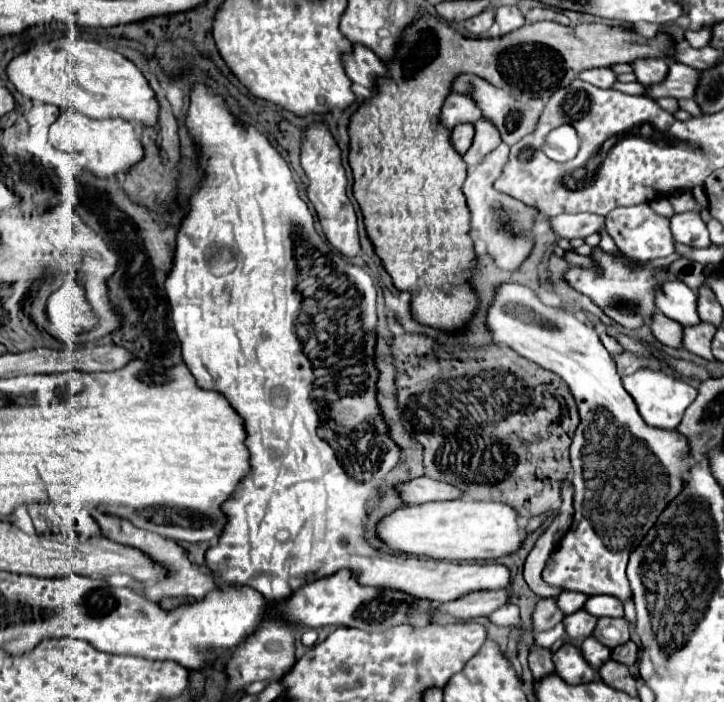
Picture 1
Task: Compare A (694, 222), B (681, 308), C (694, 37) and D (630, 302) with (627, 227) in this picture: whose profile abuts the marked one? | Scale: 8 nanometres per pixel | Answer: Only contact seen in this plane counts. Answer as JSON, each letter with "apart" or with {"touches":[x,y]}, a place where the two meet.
{"A":{"touches":[670,230]},"B":"apart","C":"apart","D":{"touches":[634,259]}}

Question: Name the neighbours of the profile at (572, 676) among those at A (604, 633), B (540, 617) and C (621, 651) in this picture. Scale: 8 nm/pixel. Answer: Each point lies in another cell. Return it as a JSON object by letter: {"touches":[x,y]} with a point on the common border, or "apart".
{"A":"apart","B":"apart","C":"apart"}

